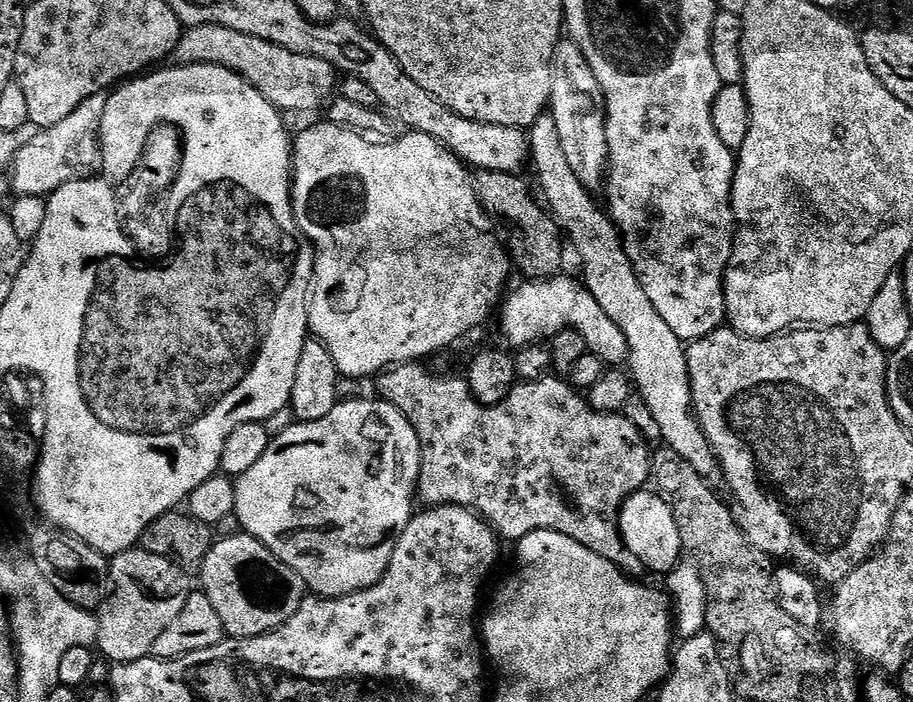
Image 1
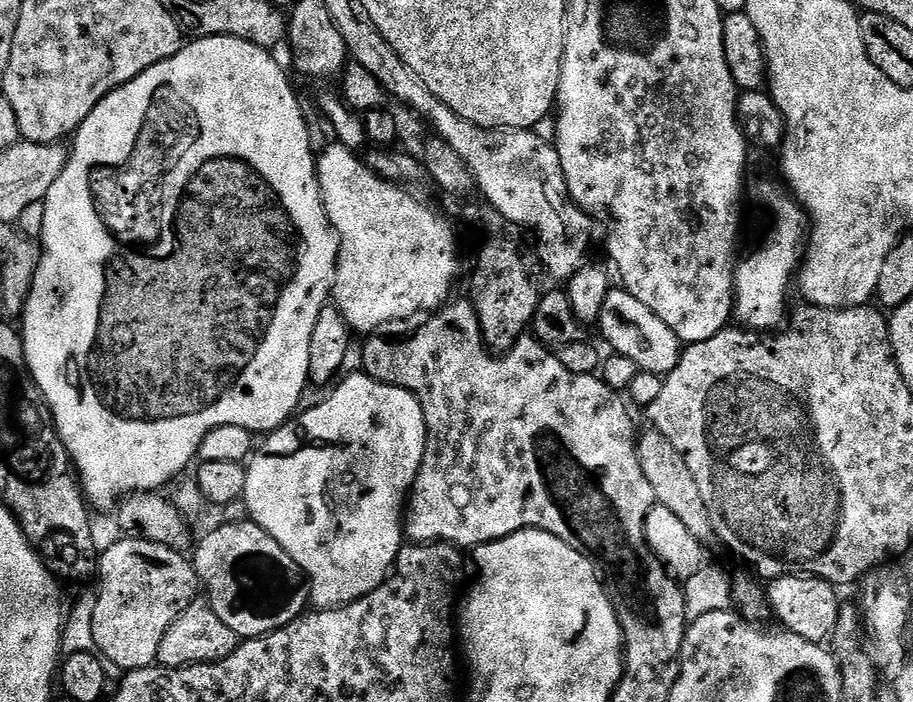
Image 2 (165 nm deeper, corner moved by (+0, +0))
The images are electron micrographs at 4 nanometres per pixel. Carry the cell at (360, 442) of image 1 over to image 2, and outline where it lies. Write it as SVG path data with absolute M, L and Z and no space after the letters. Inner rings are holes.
M202 36L193 39L193 44L185 43L180 51L174 53L170 58L150 66L142 74L138 74L136 80L132 80L126 86L115 88L109 96L102 98L94 110L82 122L82 126L75 133L74 141L76 146L72 148L68 165L58 176L58 182L50 186L50 190L43 198L43 206L46 210L44 219L44 231L42 233L42 255L40 265L34 278L34 286L30 290L30 298L26 302L22 313L24 328L22 327L22 339L24 341L24 353L30 374L35 378L36 384L40 388L40 393L44 396L44 403L52 411L52 420L56 424L56 432L62 438L66 446L68 456L71 458L75 471L78 473L78 479L81 489L86 497L87 503L93 509L101 508L102 511L111 513L117 507L118 501L125 497L131 496L134 492L155 492L163 489L163 484L168 484L175 478L179 472L184 472L188 468L188 463L194 461L200 455L200 443L210 430L218 426L242 426L250 430L253 434L260 432L272 432L275 428L280 428L277 432L272 432L264 440L264 445L257 447L254 452L255 458L247 461L248 481L244 491L244 501L248 507L248 514L251 523L258 525L298 566L304 571L307 583L310 585L310 600L317 609L340 608L343 604L352 604L358 598L370 594L379 584L383 584L393 571L396 555L401 550L402 541L405 539L402 521L406 515L406 501L410 495L412 483L416 481L416 475L420 469L420 463L424 457L424 437L428 435L424 425L424 415L422 406L414 394L410 394L401 388L392 388L389 384L384 384L376 388L376 380L370 378L362 370L356 370L353 376L345 375L331 389L332 393L325 398L321 404L316 404L313 408L305 410L301 416L293 418L289 424L284 424L292 416L292 411L300 404L300 395L304 392L304 387L309 387L308 371L310 370L310 334L314 334L314 326L318 322L318 314L324 309L325 304L329 303L332 287L336 284L336 265L340 263L340 234L332 226L332 218L324 208L324 197L320 195L320 178L316 175L316 166L318 163L317 153L312 153L312 136L308 133L308 124L304 121L304 112L300 109L300 100L296 97L296 92L292 89L292 80L284 73L284 68L275 60L273 53L269 49L258 46L254 42L246 42L242 38L233 36ZM92 144L136 144L136 149L132 152L132 157L125 164L120 164L116 172L108 176L108 180L92 180Z

